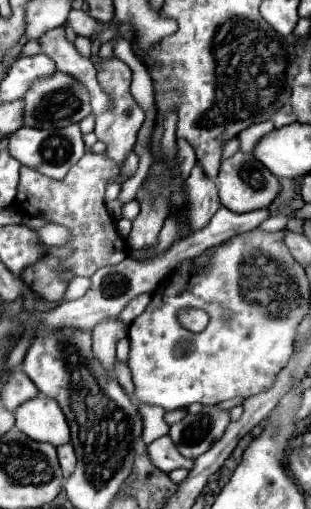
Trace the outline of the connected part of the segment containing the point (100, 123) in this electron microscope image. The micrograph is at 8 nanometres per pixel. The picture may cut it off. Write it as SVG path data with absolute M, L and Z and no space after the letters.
M113 56L113 58L97 62L95 66L97 66L97 80L103 86L105 94L109 94L109 100L111 100L111 108L105 114L95 116L95 136L99 138L99 142L105 144L105 156L109 156L109 160L113 160L117 164L125 164L127 156L133 152L133 146L137 142L137 132L145 120L145 114L129 92L131 70L125 62L121 62L119 58Z

